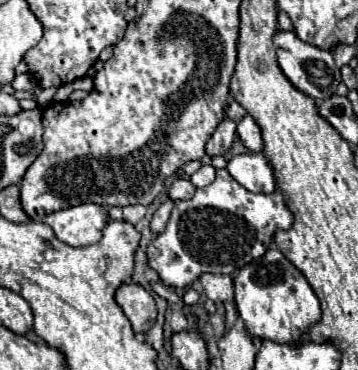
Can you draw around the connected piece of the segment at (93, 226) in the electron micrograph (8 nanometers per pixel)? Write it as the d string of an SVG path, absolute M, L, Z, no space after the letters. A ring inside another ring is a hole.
M79 204L45 218L55 236L69 246L89 246L99 242L107 220L109 216L105 208L97 204Z

